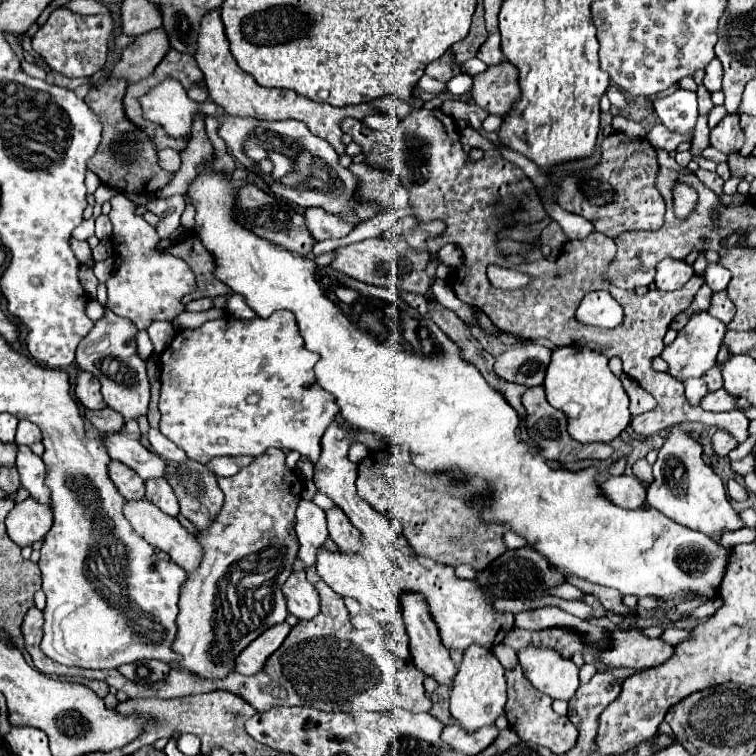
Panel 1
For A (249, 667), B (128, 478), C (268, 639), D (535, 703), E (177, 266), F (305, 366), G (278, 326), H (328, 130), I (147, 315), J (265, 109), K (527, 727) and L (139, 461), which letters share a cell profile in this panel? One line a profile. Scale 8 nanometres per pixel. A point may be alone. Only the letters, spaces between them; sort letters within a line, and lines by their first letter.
A C
B
D K
E I
F G
H J
L

